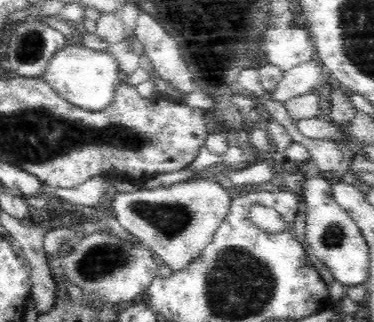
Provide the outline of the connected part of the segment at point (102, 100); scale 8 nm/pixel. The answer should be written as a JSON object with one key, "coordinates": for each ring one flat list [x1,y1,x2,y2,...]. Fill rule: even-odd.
{"coordinates":[[67,44,51,57,41,77,67,102,83,110,101,111,111,104,116,88,122,82,119,71,117,62,107,51]]}

